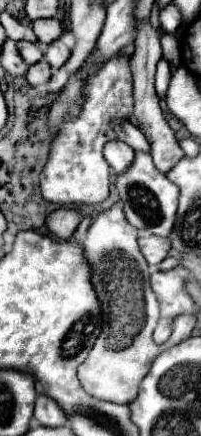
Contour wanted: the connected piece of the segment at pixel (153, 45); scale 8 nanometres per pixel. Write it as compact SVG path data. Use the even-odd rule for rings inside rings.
M144 23L138 31L138 39L134 41L136 51L130 57L130 69L134 75L134 117L138 121L140 131L146 135L146 139L150 141L150 155L154 159L154 165L158 171L168 173L182 157L184 151L180 149L174 131L168 127L162 109L160 109L160 97L156 97L156 89L154 89L154 73L156 73L156 63L162 57L162 47L160 47L160 39L156 35L156 31L150 27L150 23Z

